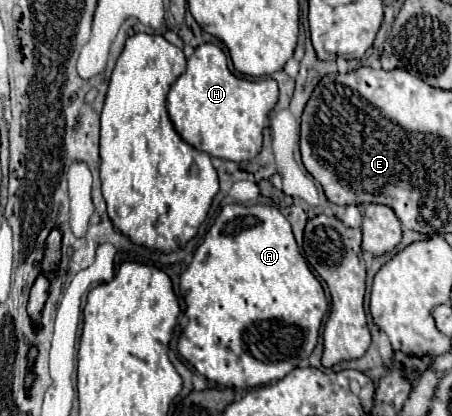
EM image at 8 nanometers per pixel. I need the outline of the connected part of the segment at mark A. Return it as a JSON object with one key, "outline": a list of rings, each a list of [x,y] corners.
{"outline":[[[226,205],[180,277],[188,325],[178,337],[178,353],[208,381],[250,389],[286,377],[316,347],[328,301],[320,281],[308,269],[288,219],[272,205]]]}

